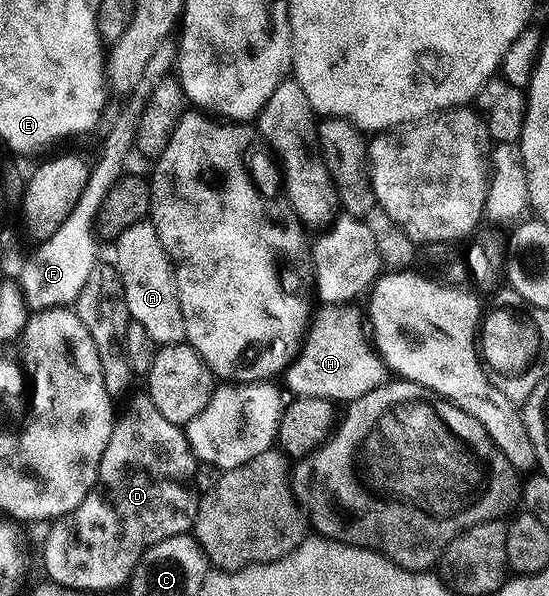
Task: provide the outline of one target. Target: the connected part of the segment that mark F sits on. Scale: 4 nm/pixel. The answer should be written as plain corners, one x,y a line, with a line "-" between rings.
147,68
142,74
141,81
134,86
114,119
99,151
97,161
92,162
89,179
85,190
77,199
73,212
65,219
64,224
51,238
42,240
35,253
22,262
17,278
22,288
19,289
23,302
32,312
46,311
49,308
69,307
77,300
81,289
89,278
89,274
98,264
97,224
101,205
109,190
125,176
148,176
152,162
144,158
135,147
137,125
140,124
141,114
145,111
149,97
155,87
147,87

